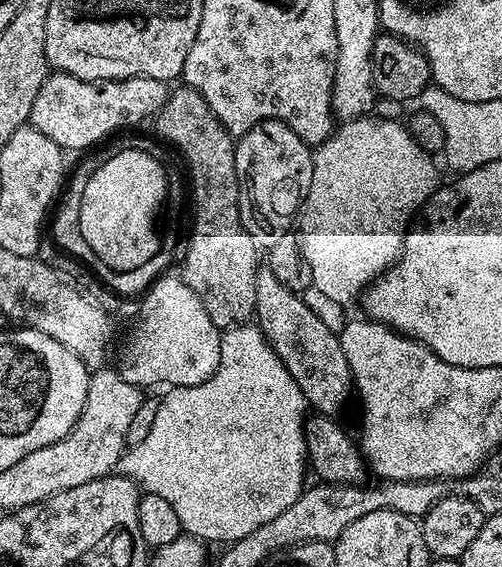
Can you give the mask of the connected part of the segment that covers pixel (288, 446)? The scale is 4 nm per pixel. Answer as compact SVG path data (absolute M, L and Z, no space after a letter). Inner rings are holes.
M254 323L228 328L220 340L221 362L216 373L200 385L172 387L168 396L159 400L157 418L153 418L148 436L124 451L117 468L143 492L165 498L188 537L234 542L253 534L265 522L273 522L305 491L303 475L309 472L305 417L309 405L263 331Z

